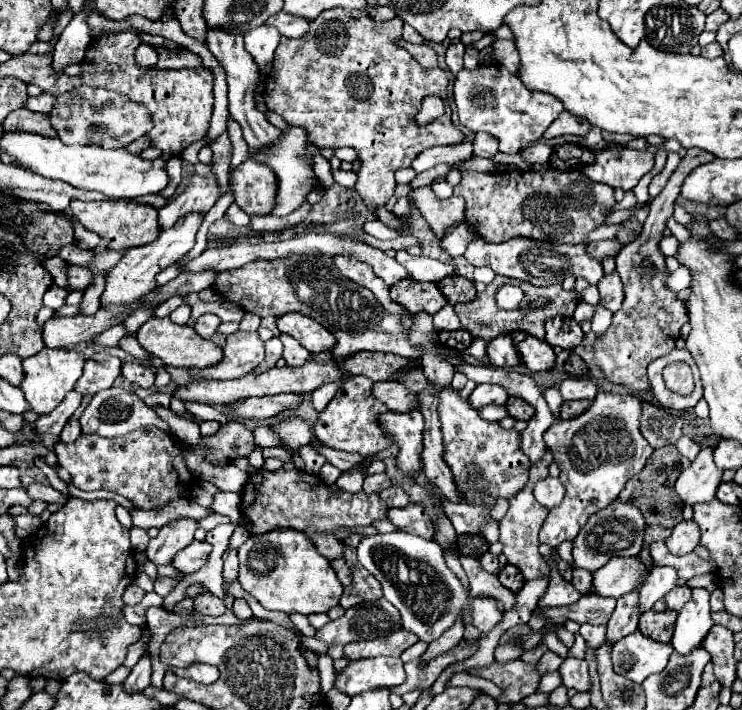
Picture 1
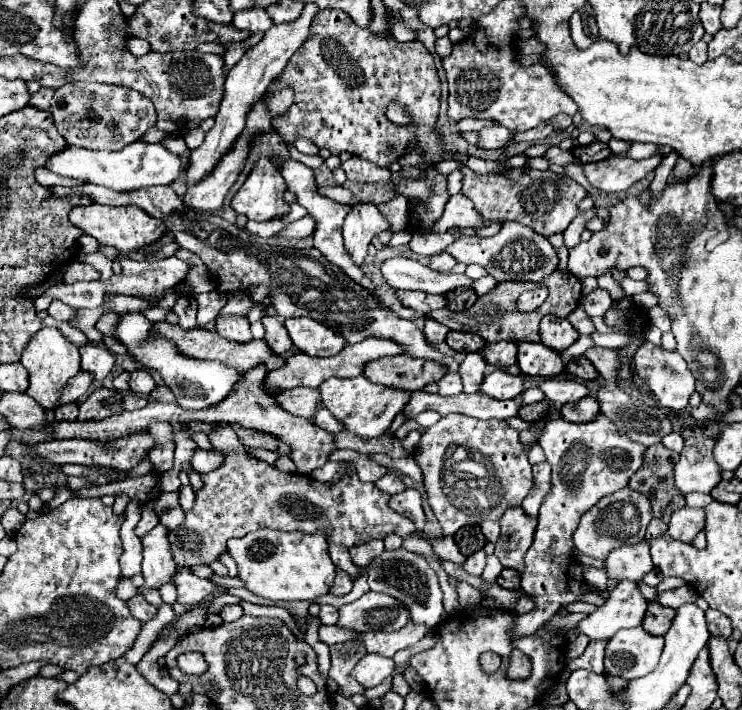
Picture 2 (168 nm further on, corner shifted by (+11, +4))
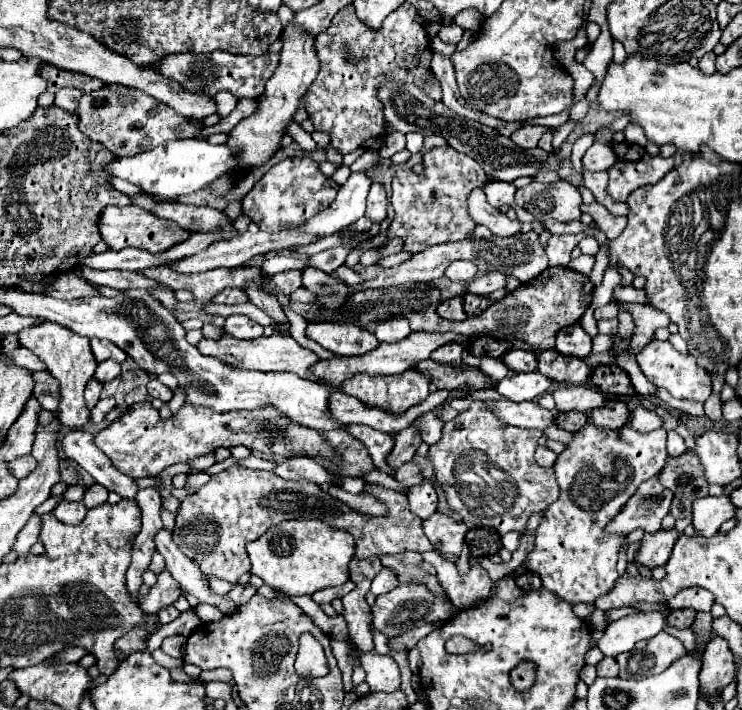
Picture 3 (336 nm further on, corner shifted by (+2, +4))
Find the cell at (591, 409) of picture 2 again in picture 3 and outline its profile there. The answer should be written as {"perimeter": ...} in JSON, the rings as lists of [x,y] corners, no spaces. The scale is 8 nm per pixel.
{"perimeter":[[[609,400],[605,404],[605,408],[597,408],[597,412],[591,412],[589,420],[595,426],[619,430],[619,428],[629,424],[629,414],[631,414],[631,410],[629,410],[627,404],[623,404],[619,400]]]}

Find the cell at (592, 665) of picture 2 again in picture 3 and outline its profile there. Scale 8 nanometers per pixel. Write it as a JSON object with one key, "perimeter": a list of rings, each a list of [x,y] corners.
{"perimeter":[[[603,658],[597,664],[597,676],[601,676],[601,678],[615,678],[615,676],[619,676],[617,662],[615,660],[609,660],[609,658]]]}

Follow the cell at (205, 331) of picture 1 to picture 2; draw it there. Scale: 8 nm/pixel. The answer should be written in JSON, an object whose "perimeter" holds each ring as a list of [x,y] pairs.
{"perimeter":[[[212,290],[208,294],[200,294],[196,296],[198,300],[198,316],[196,316],[196,326],[204,328],[210,320],[216,318],[216,314],[220,312],[220,308],[226,304],[226,296]]]}

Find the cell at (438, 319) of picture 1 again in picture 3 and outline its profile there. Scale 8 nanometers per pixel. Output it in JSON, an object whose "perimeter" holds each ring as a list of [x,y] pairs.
{"perimeter":[[[447,344],[441,350],[437,348],[437,352],[433,352],[431,360],[439,362],[439,364],[459,364],[461,354],[463,354],[463,348],[457,348],[457,344]]]}

